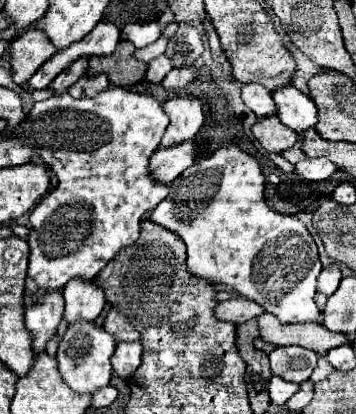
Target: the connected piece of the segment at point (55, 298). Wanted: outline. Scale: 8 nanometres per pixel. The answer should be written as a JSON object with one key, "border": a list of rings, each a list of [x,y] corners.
{"border":[[[53,291],[39,305],[25,311],[25,327],[31,333],[31,347],[39,355],[45,351],[47,341],[55,337],[63,317],[63,295]]]}

